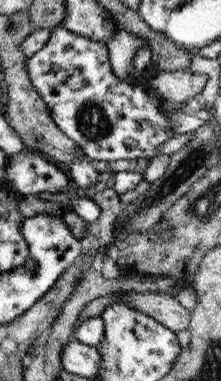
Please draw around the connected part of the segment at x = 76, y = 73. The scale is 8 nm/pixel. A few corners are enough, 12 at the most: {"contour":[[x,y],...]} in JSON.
{"contour":[[58,26],[27,61],[56,127],[92,160],[150,159],[172,105]]}

